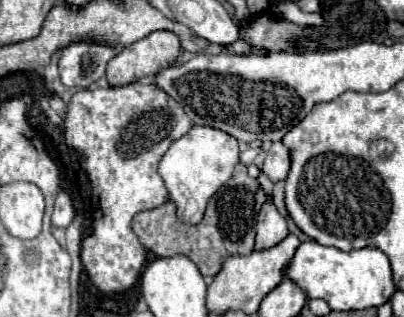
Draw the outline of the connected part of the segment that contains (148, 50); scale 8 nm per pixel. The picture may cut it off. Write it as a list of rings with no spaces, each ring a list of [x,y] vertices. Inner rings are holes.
[[[154,31],[150,33],[148,37],[132,43],[132,45],[126,45],[110,63],[108,63],[108,71],[106,71],[106,77],[110,81],[112,87],[120,87],[120,85],[130,85],[142,77],[150,77],[150,75],[156,75],[162,67],[170,67],[176,57],[180,53],[180,39],[178,35],[170,33],[170,31]]]

